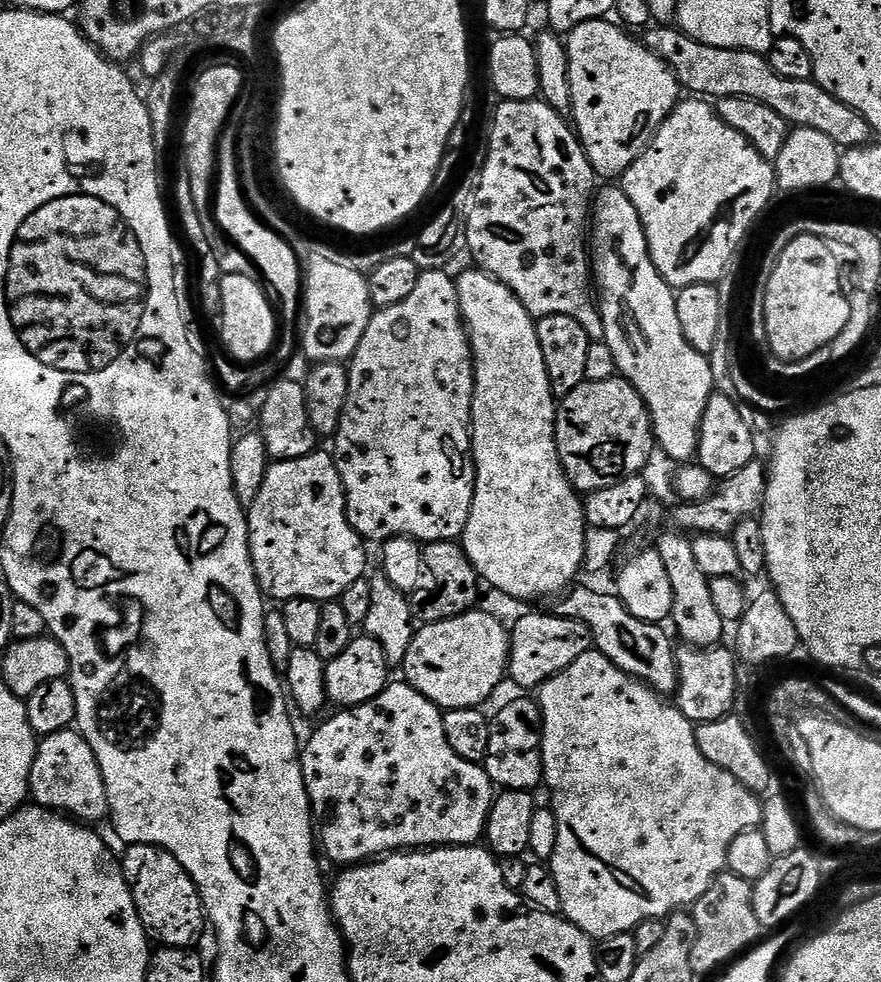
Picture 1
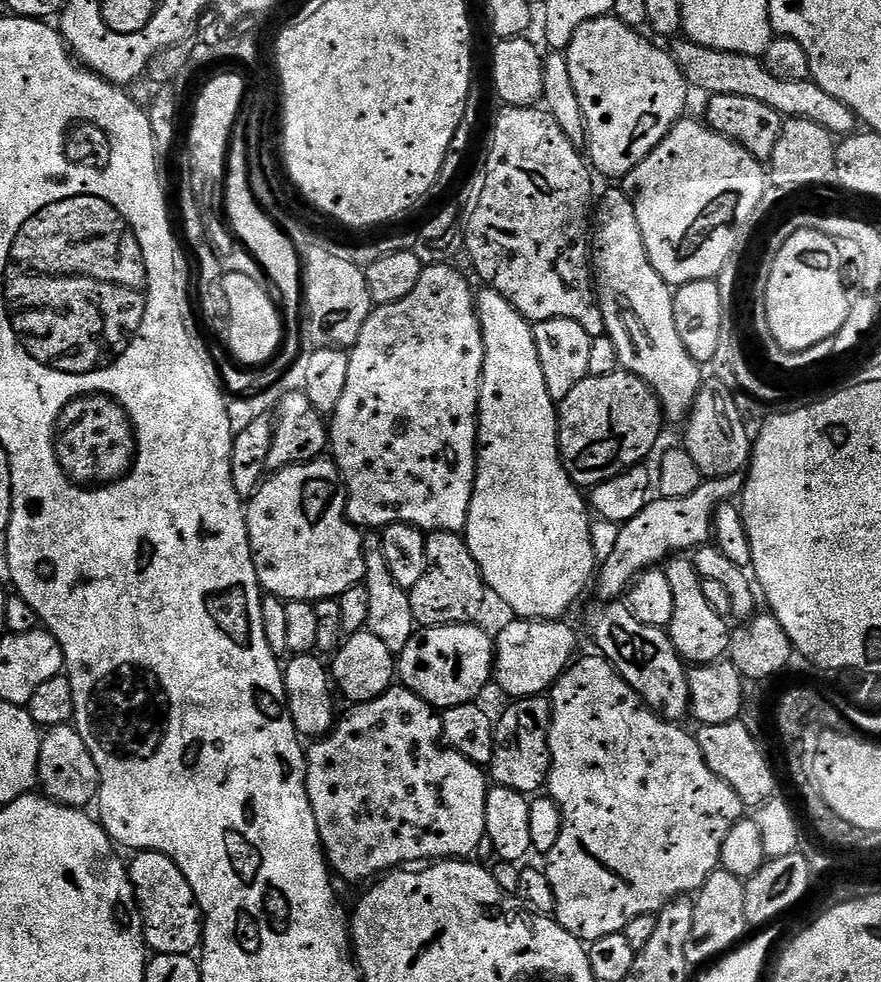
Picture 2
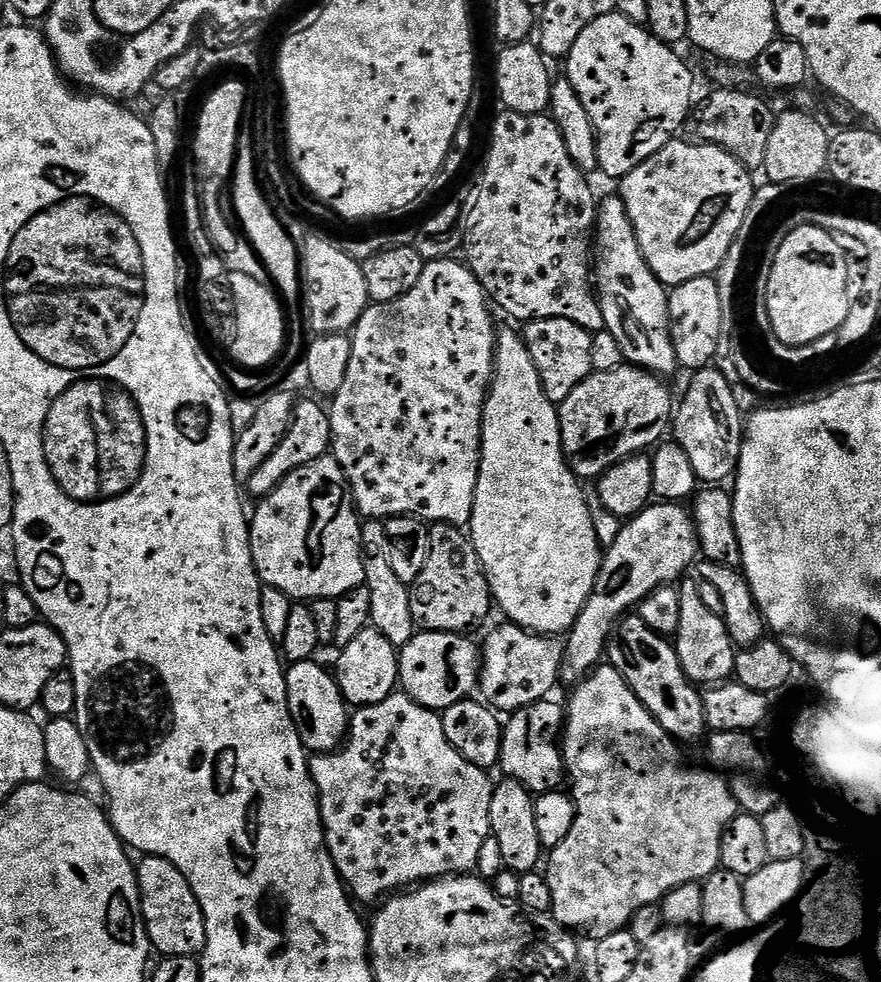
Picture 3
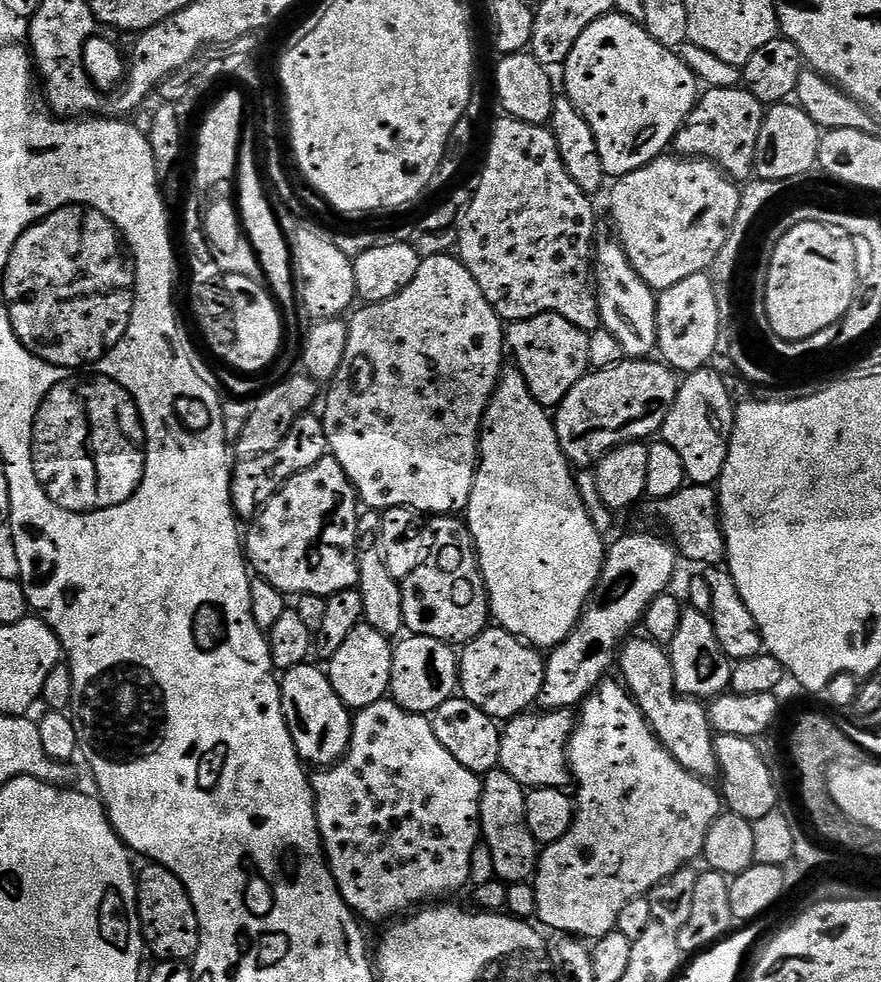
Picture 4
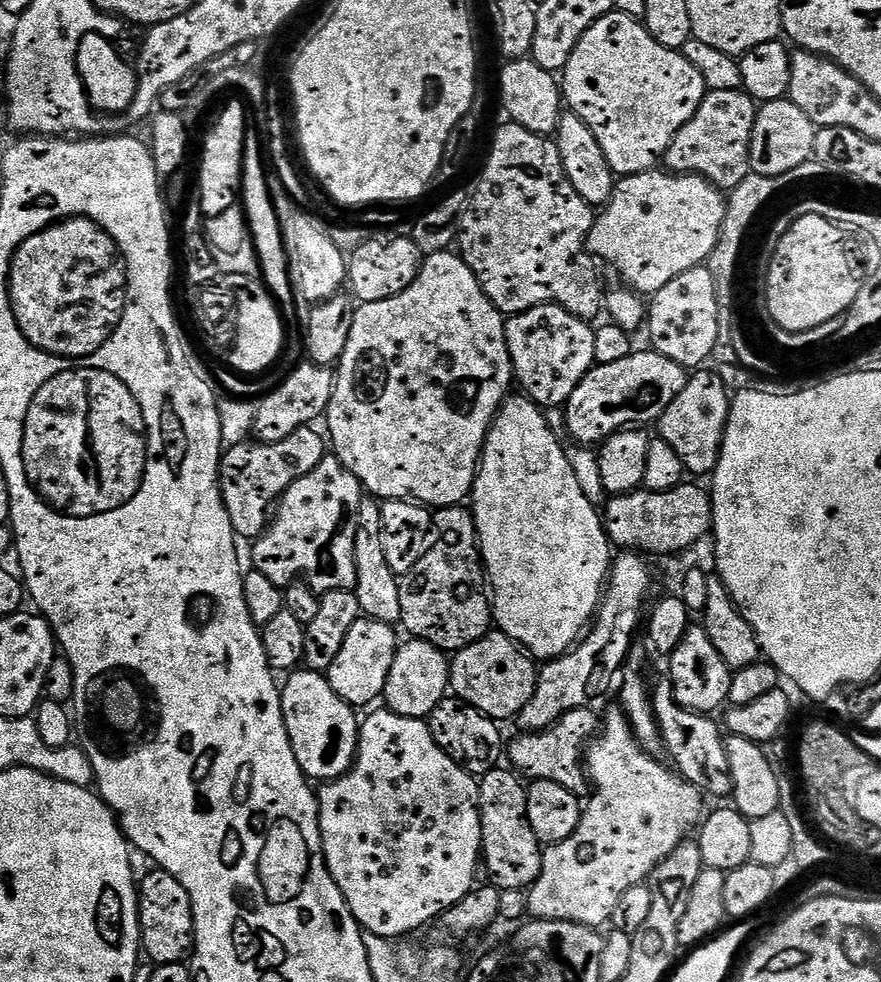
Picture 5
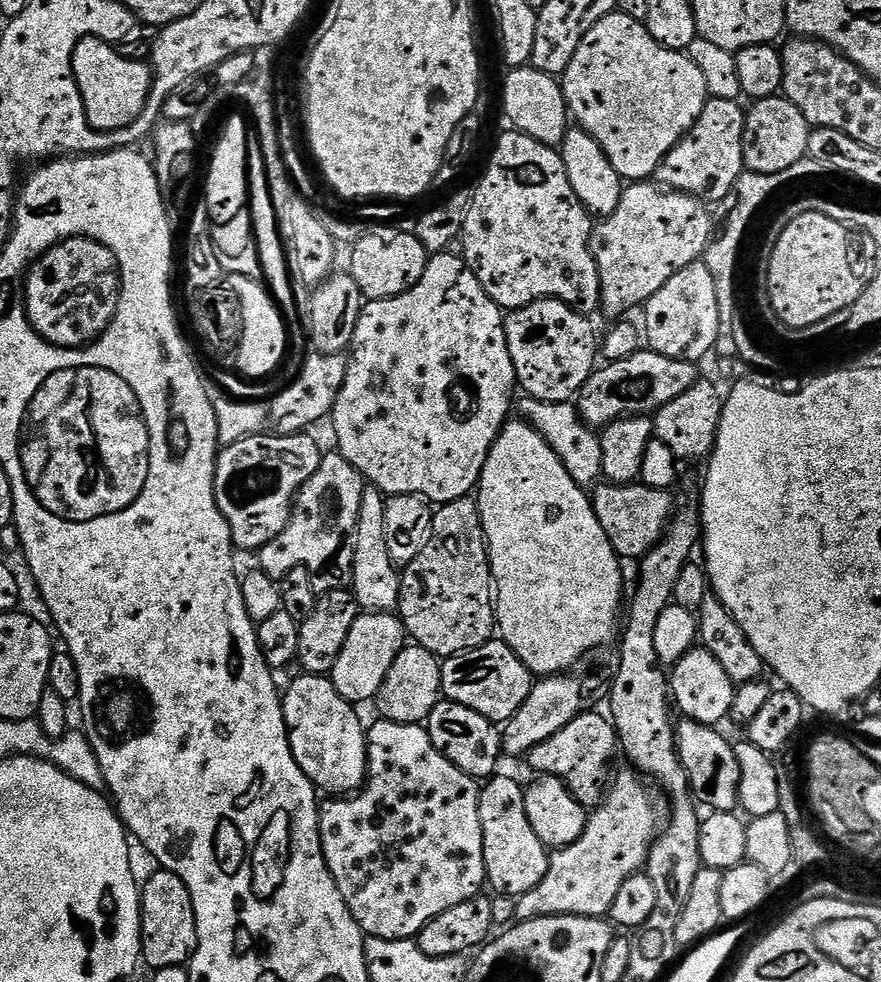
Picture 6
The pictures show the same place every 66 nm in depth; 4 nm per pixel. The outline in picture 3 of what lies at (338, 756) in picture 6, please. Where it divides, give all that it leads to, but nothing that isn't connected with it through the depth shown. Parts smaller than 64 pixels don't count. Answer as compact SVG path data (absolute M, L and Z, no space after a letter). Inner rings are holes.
M310 659L291 665L286 672L286 686L288 709L305 749L312 754L323 754L335 752L343 745L348 734L350 708L340 693L335 675L316 663L315 659Z

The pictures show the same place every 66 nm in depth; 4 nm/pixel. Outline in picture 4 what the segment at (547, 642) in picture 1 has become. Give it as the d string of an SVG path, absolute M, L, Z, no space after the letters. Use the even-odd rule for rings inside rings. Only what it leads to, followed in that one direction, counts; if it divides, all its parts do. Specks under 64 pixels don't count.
M499 626L485 628L478 638L474 638L468 644L463 645L458 656L460 662L460 687L463 699L474 702L487 716L491 716L497 722L507 722L514 716L529 711L531 704L535 705L540 699L542 682L544 681L545 657L531 644L520 639L519 636L510 634Z

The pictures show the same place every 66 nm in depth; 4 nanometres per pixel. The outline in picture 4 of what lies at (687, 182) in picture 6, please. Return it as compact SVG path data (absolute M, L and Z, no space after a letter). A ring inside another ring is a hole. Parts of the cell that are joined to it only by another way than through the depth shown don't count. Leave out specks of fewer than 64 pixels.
M743 86L738 88L708 88L697 99L696 107L688 115L684 127L676 133L675 151L684 158L703 158L712 161L723 170L725 176L733 181L751 181L756 170L756 147L758 146L758 134L762 134L765 111L766 105L758 102L758 98L754 98L754 94L750 94Z

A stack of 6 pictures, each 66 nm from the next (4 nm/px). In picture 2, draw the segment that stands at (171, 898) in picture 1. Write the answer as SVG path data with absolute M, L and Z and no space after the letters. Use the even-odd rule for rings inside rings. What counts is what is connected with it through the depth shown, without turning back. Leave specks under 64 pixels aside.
M137 851L133 856L136 857L128 864L128 877L136 892L136 904L144 923L144 941L156 954L193 955L197 951L195 948L199 949L204 939L204 916L194 898L194 890L190 890L190 882L186 882L182 870L178 870L178 866L174 866L174 862L166 858L166 854Z

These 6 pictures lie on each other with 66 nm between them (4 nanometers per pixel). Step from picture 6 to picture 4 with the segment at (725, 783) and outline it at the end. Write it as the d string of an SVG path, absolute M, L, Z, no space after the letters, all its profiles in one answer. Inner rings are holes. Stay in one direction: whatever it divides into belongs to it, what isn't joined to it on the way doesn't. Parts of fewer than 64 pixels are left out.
M639 635L625 639L618 653L618 672L620 668L624 675L623 683L668 753L690 774L709 782L715 781L720 774L720 763L716 753L716 736L708 720L707 707L691 696L683 696L676 689L674 666L665 645L656 644L647 635Z

